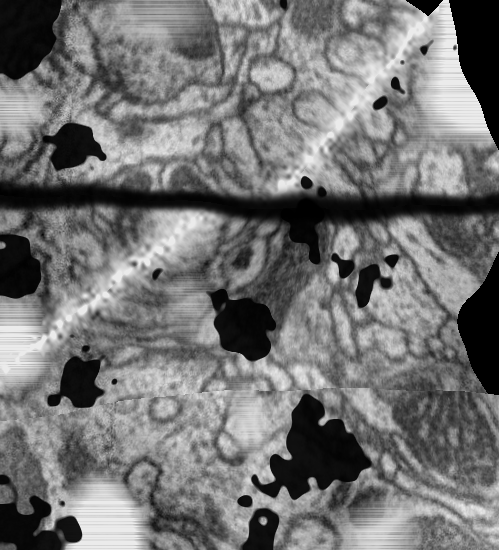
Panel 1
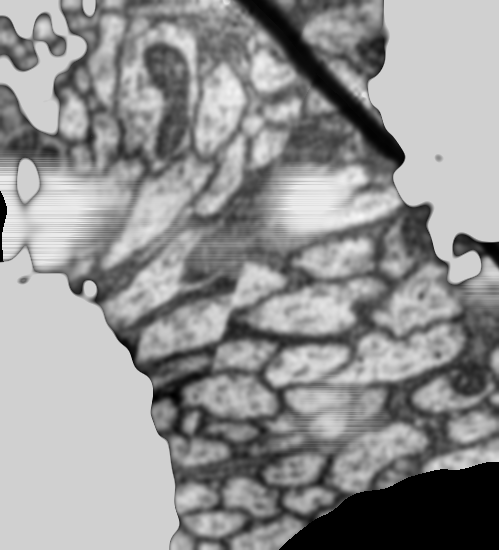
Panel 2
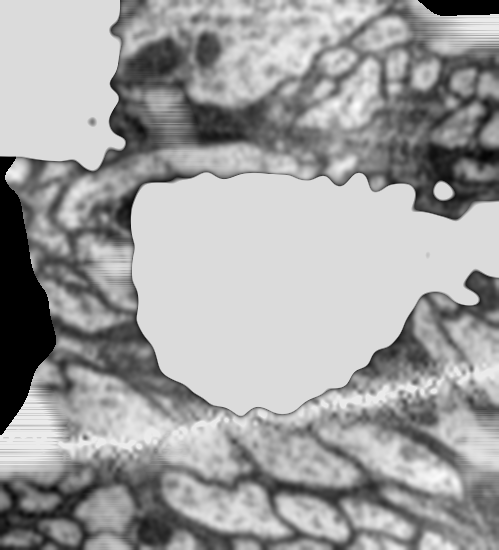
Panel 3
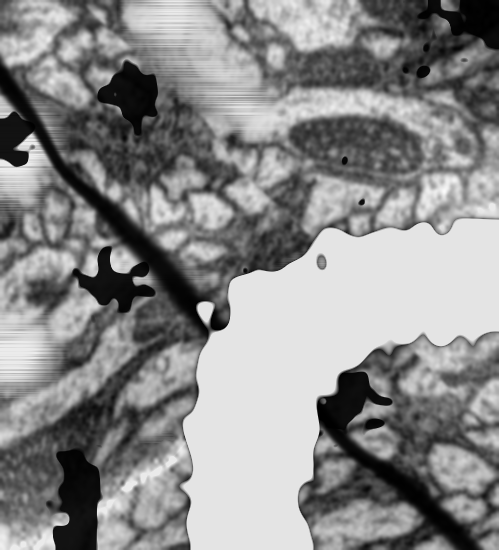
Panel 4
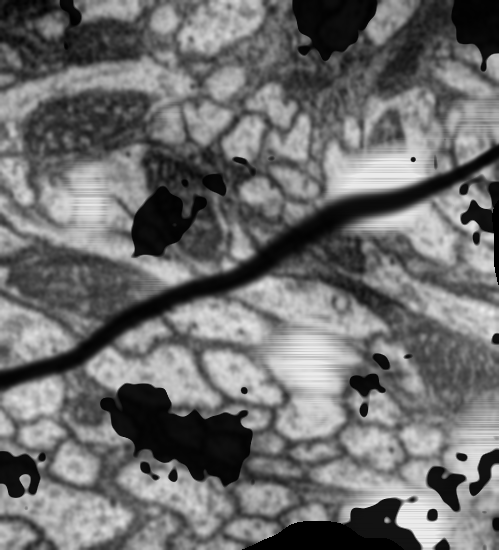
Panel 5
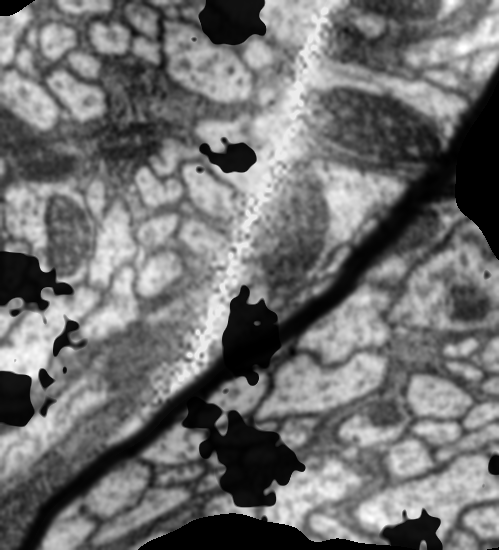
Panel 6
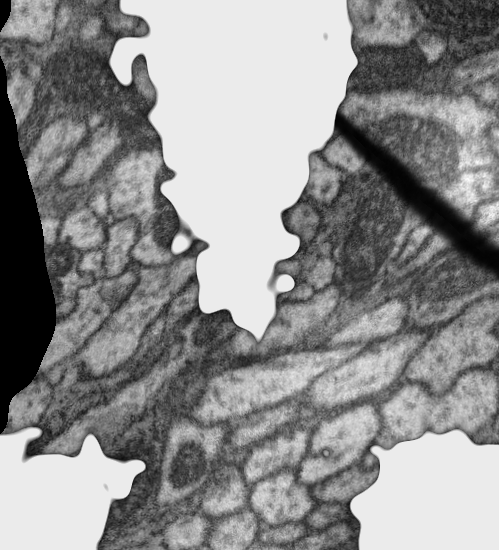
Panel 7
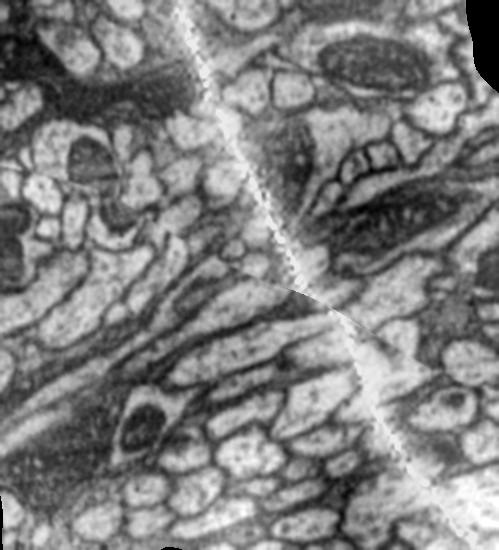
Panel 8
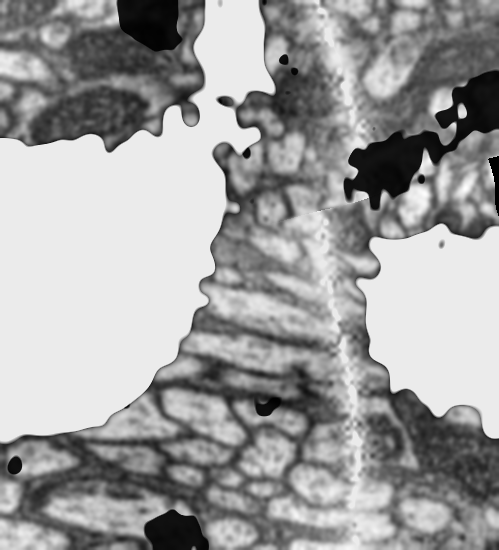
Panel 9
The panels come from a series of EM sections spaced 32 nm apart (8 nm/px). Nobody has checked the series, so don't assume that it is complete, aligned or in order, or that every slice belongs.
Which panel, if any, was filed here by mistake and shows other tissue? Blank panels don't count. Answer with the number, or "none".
1

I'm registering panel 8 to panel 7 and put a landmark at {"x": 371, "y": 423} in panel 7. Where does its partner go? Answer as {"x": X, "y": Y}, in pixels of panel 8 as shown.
{"x": 337, "y": 390}

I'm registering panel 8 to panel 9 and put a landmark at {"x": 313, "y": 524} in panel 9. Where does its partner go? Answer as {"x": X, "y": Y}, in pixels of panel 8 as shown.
{"x": 206, "y": 530}

